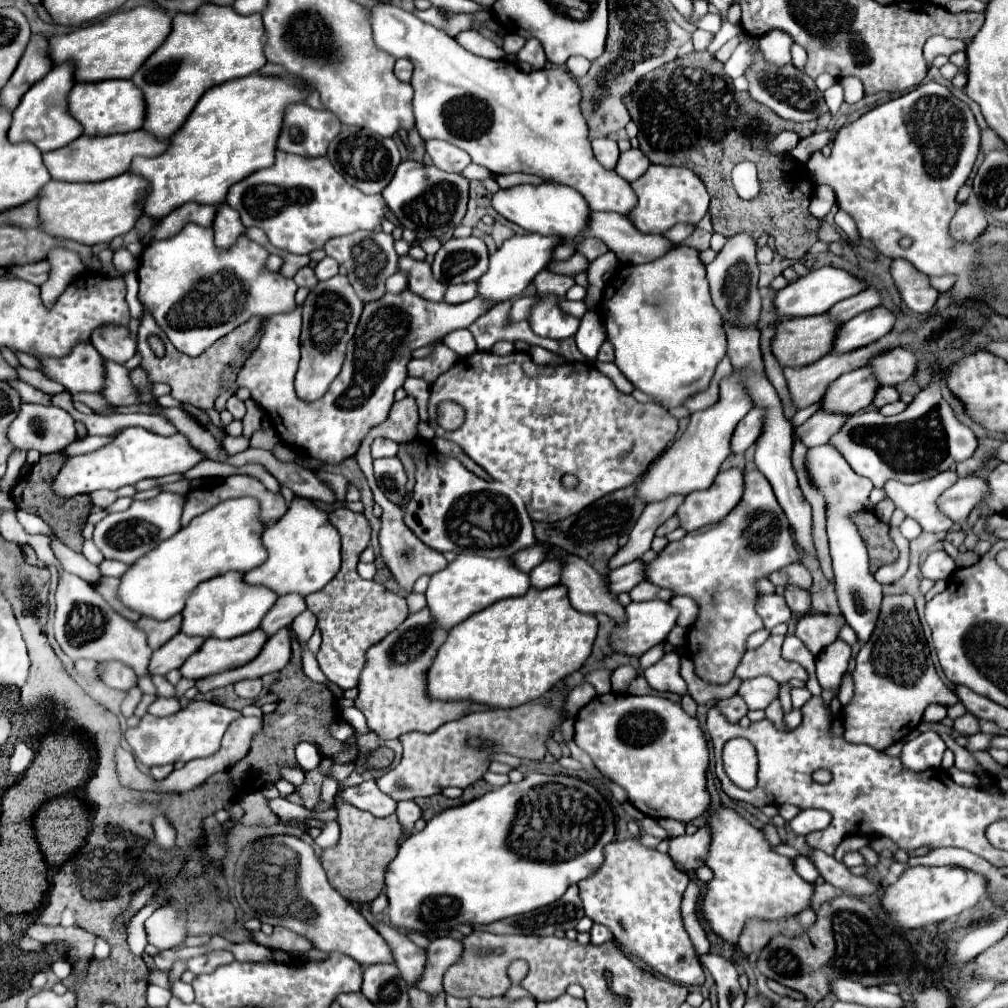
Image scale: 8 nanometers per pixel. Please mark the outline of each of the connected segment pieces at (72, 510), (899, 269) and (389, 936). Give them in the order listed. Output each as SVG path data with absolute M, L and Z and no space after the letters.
M46 454L40 458L38 464L32 466L30 474L24 474L20 478L20 486L18 490L12 490L12 500L16 502L16 506L20 510L38 514L58 536L58 540L62 540L68 548L72 548L74 552L82 552L82 528L86 524L86 516L90 512L90 496L74 496L74 498L60 498L52 492L52 480L54 476L60 472L62 464L64 464L64 454Z
M902 258L892 260L892 268L890 268L894 286L898 288L902 300L906 302L908 308L912 308L918 314L930 314L938 292L928 284L928 278L918 272L912 264L908 264Z
M376 924L376 930L382 934L382 938L388 942L392 950L394 964L398 966L402 978L406 984L416 986L418 980L422 978L422 972L426 968L426 950L418 948L408 936L400 934L396 928L390 924Z

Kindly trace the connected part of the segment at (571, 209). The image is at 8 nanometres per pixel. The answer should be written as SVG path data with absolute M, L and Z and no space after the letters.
M524 184L508 190L498 190L492 196L492 206L506 220L518 224L528 232L542 234L542 236L558 236L564 240L582 234L582 230L586 230L588 216L590 216L590 206L586 204L586 198L574 188L562 184L540 184L540 186Z

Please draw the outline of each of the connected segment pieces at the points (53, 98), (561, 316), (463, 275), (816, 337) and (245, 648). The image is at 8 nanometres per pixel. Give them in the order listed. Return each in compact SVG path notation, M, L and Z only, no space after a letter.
M62 64L58 68L52 68L42 80L38 80L20 100L18 108L12 112L12 124L8 130L10 142L32 142L42 152L50 152L56 148L62 148L76 140L82 134L82 126L68 114L66 110L66 96L70 88L74 86L72 66Z
M554 294L540 296L540 302L532 308L528 322L538 336L546 336L554 340L572 338L580 326L580 320L576 316L562 312L556 306L556 302L558 302L558 296Z
M452 238L442 244L432 262L434 280L442 284L464 284L478 280L488 268L486 244L476 238Z
M826 314L808 316L808 318L790 318L776 324L776 332L772 338L772 354L782 368L808 366L832 350L832 340L836 336L840 324L834 324Z
M260 628L238 638L230 638L230 640L208 638L204 646L182 664L180 674L182 678L198 680L216 672L244 666L246 662L258 656L266 640L268 636Z

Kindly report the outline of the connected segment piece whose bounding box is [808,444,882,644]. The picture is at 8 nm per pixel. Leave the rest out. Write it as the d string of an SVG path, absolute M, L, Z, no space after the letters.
M828 444L808 450L808 468L810 468L812 482L826 496L826 530L828 530L828 542L830 542L832 568L836 574L838 602L840 602L840 608L848 626L854 628L858 640L864 644L874 632L874 624L878 622L878 612L882 606L882 586L868 572L866 546L848 516L860 510L872 510L868 494L874 486L868 478L858 476L846 464L846 460Z

